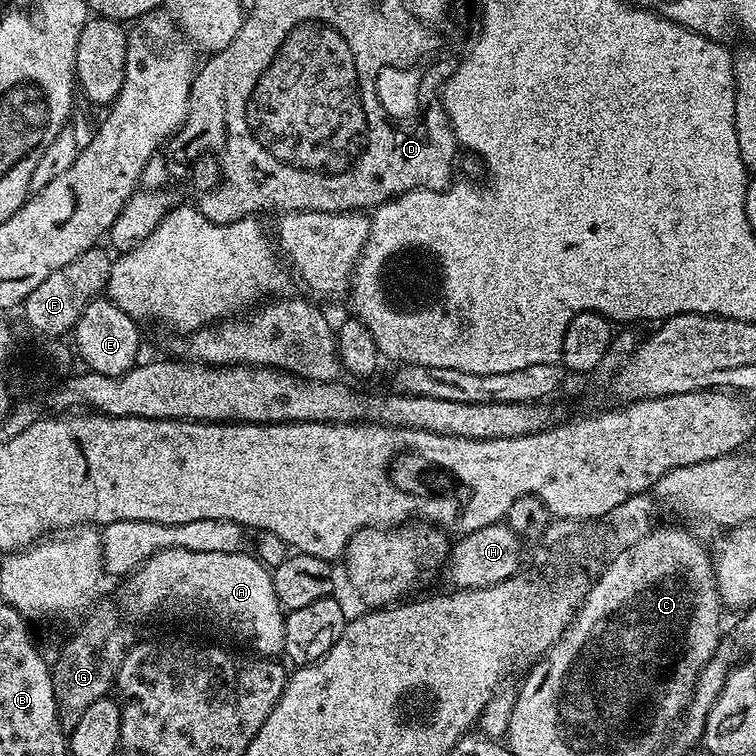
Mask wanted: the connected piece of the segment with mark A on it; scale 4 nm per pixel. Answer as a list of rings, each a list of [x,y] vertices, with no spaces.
[[[162,549],[161,552],[154,553],[147,561],[136,568],[133,576],[131,577],[131,588],[128,592],[128,596],[132,599],[132,604],[141,612],[142,615],[148,616],[151,612],[168,612],[171,608],[177,608],[180,612],[193,612],[196,616],[205,616],[208,620],[213,620],[216,624],[221,624],[222,627],[228,628],[228,632],[236,640],[241,640],[244,644],[249,644],[251,651],[258,656],[266,656],[269,658],[276,658],[284,651],[284,617],[286,615],[285,609],[280,607],[278,602],[278,594],[274,594],[274,582],[272,581],[271,571],[265,565],[261,564],[259,559],[255,555],[247,554],[244,550],[230,553],[206,553],[199,550],[188,549]]]

